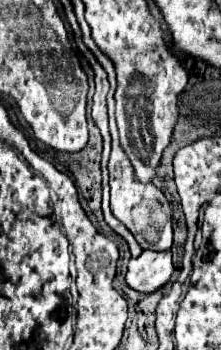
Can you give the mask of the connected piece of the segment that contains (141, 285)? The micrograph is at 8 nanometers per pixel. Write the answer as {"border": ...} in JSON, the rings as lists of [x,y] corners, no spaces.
{"border":[[[143,251],[137,259],[129,261],[125,283],[137,293],[153,293],[161,289],[173,275],[173,263],[169,251]]]}

